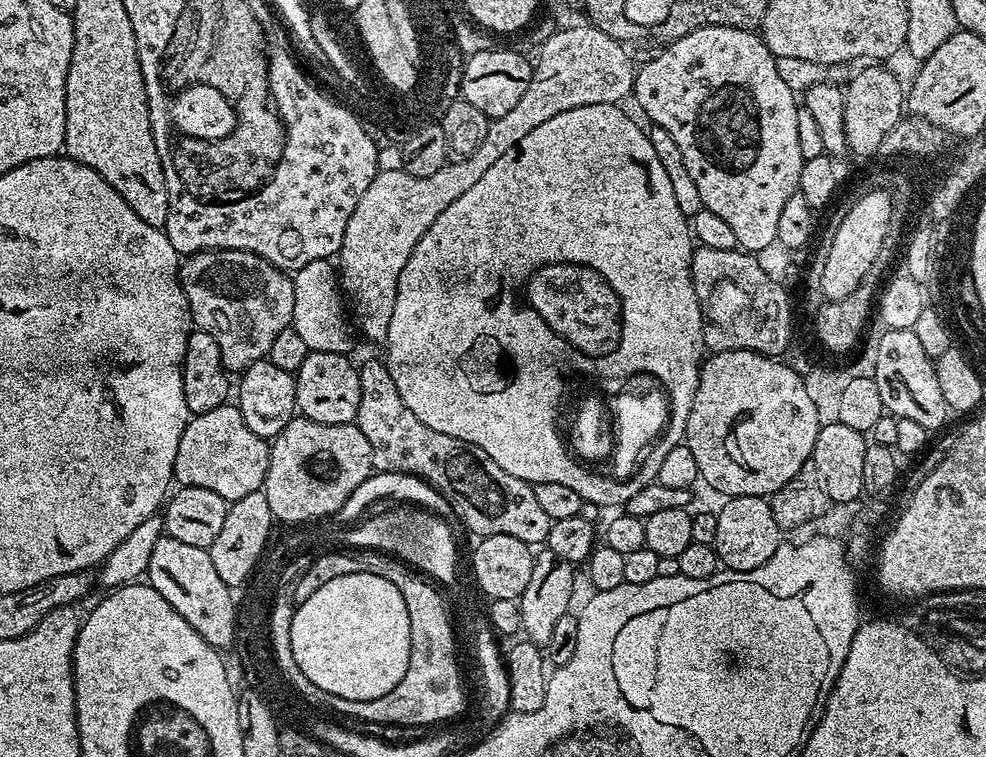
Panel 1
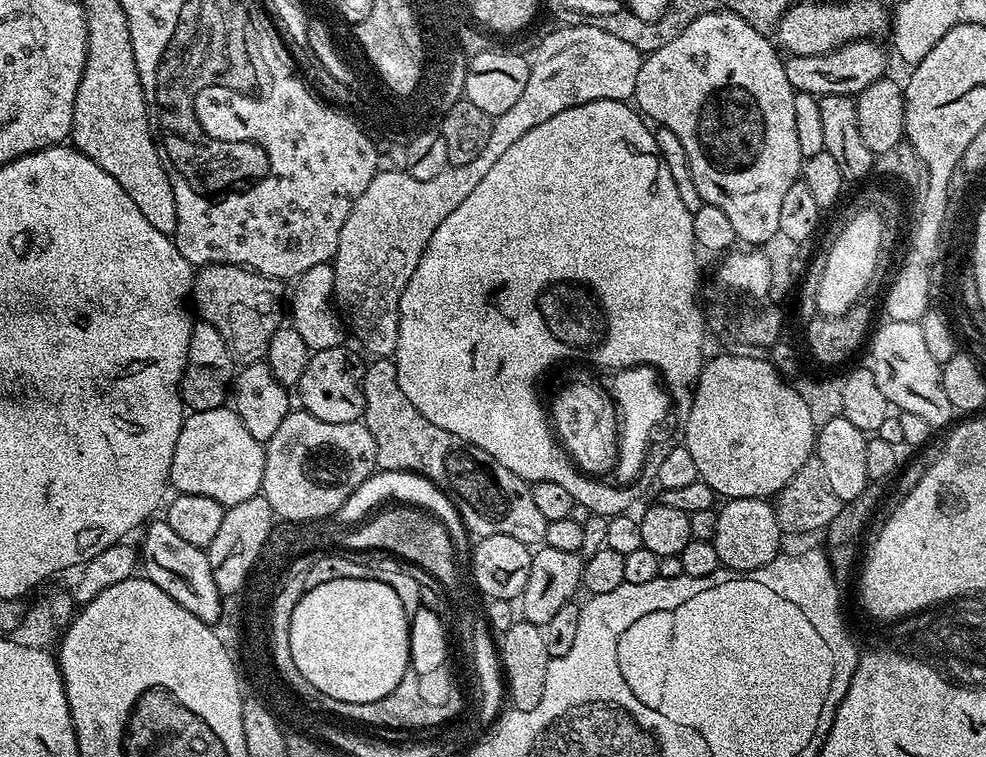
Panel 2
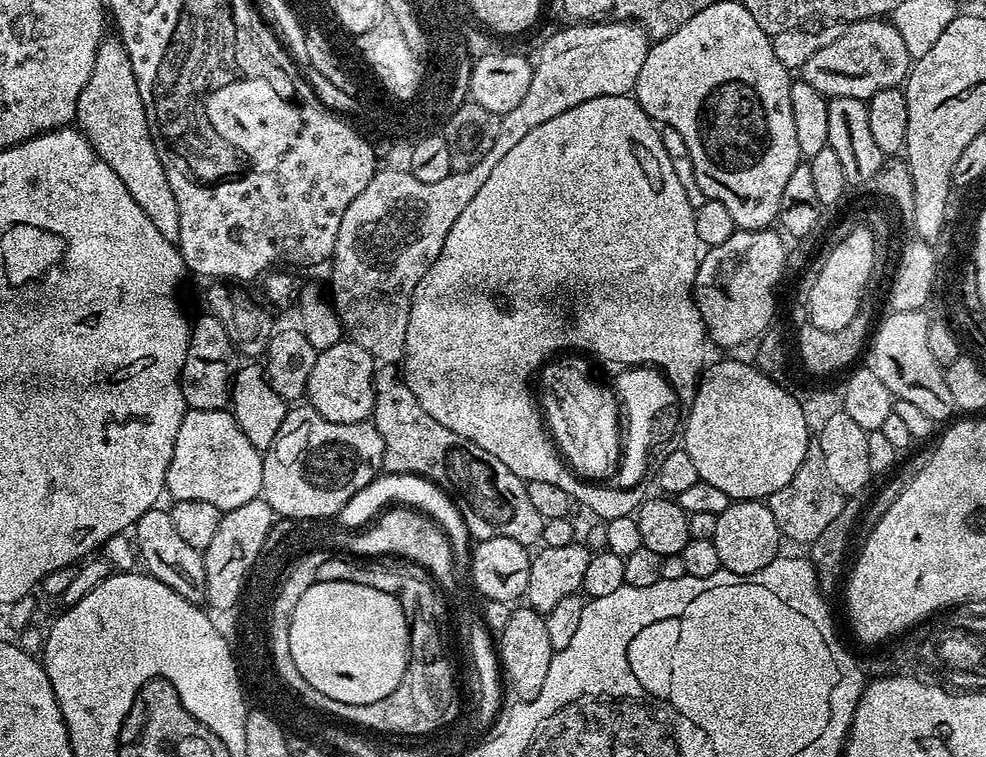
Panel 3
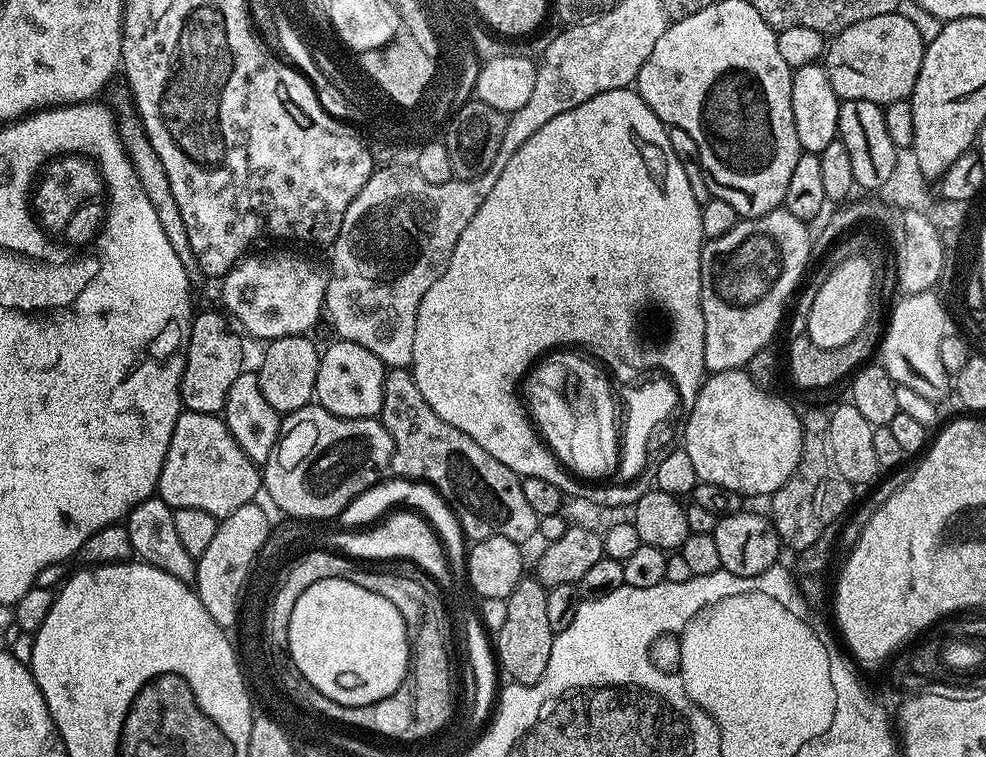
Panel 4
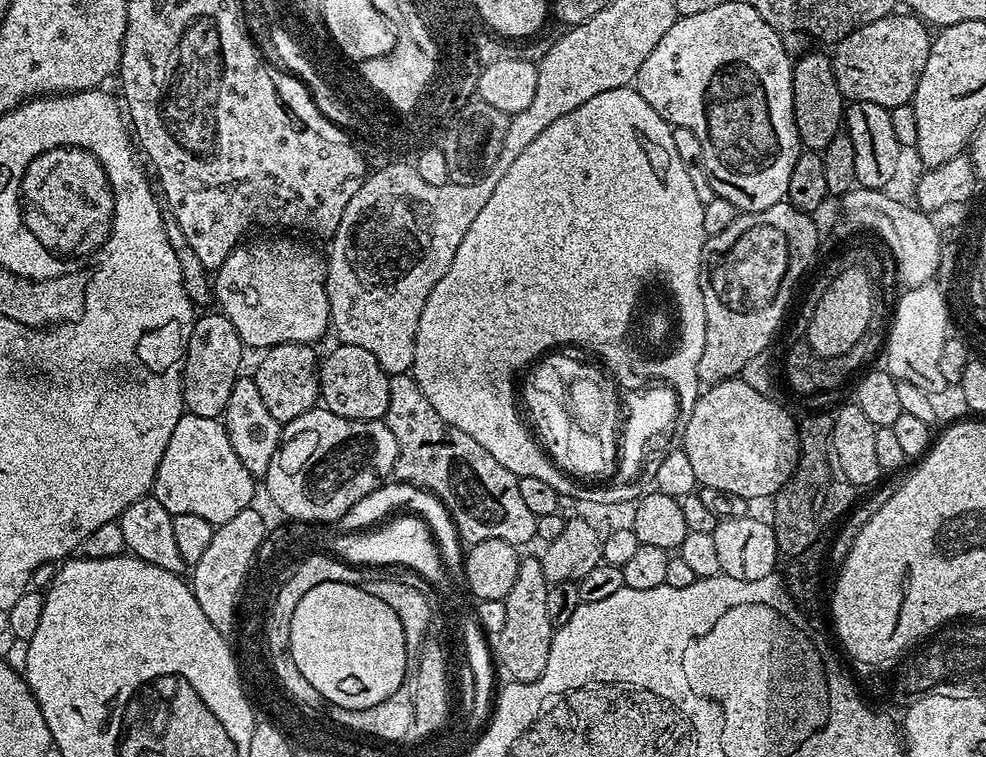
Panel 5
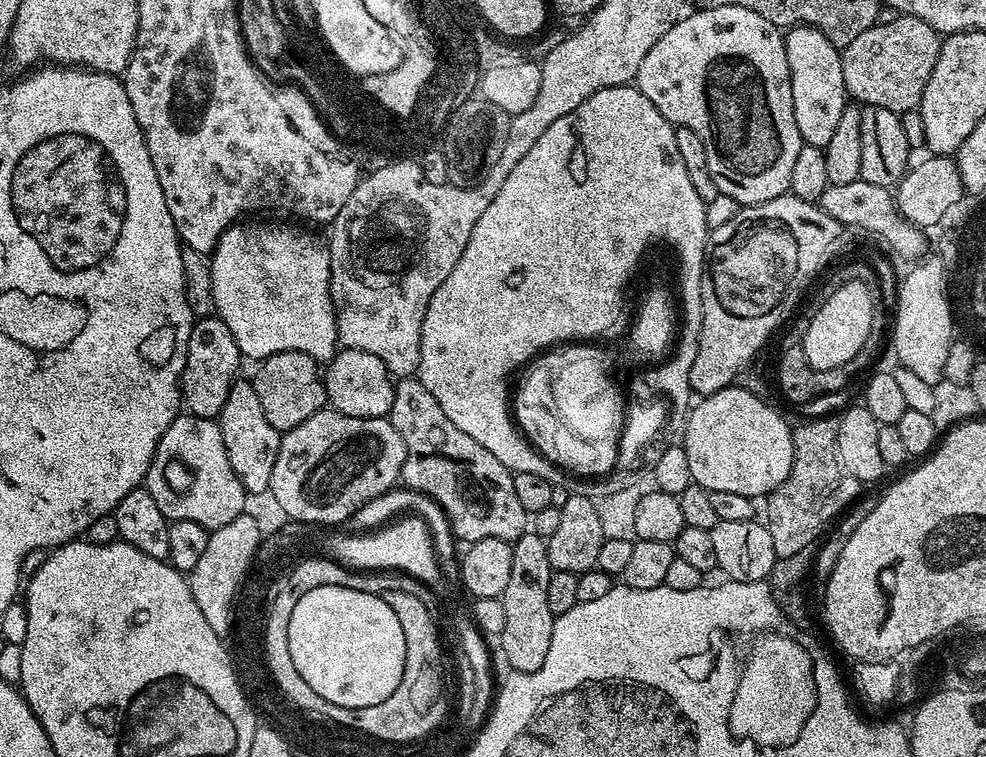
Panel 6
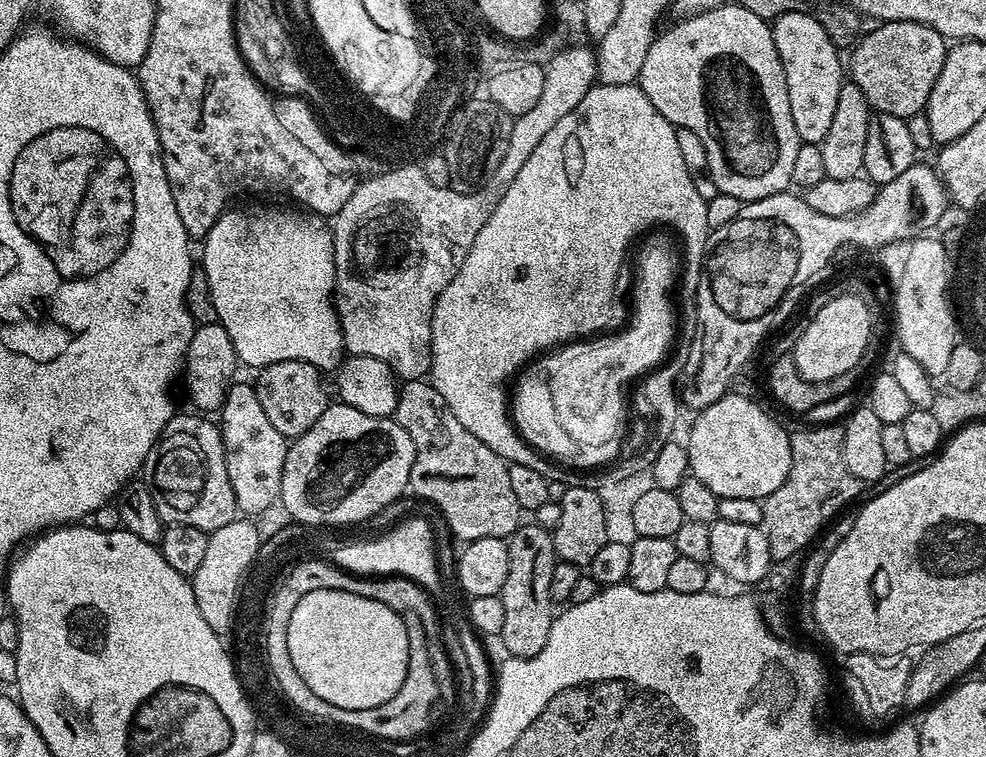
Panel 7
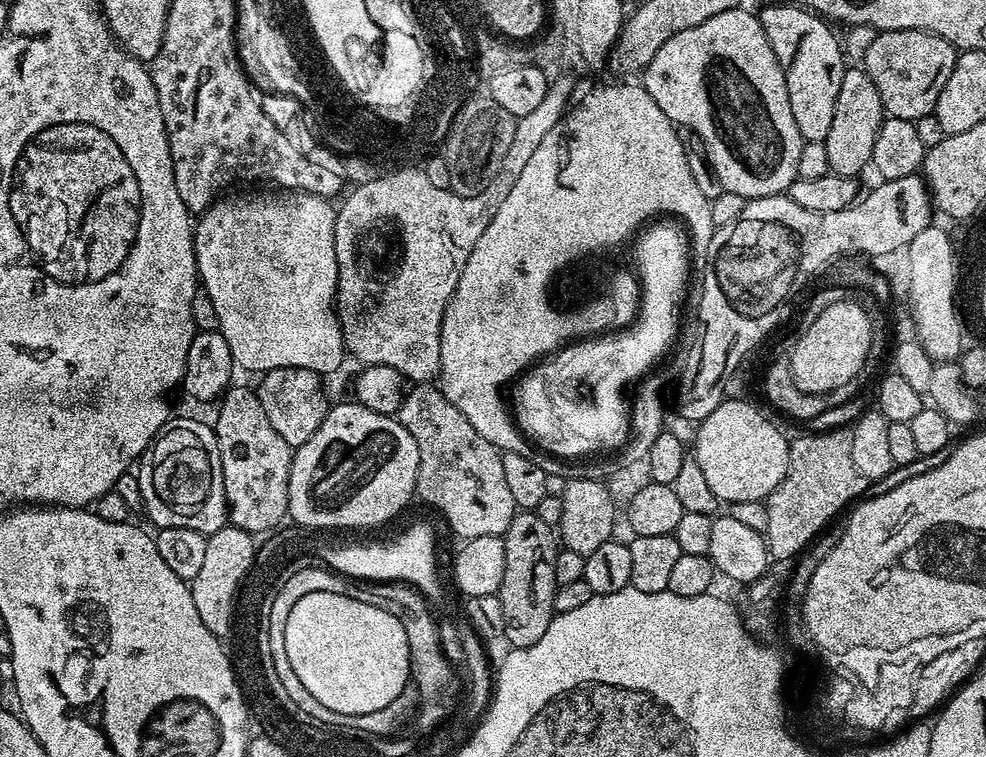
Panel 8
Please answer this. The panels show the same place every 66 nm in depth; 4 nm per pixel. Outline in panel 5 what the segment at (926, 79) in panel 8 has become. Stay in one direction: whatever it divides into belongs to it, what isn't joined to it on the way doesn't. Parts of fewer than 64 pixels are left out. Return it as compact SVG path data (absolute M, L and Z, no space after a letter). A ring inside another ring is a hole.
M893 14L886 18L878 18L878 22L870 22L866 26L855 28L846 39L835 45L836 53L831 53L830 59L834 78L838 82L838 90L844 96L845 101L874 102L889 110L903 104L911 104L912 95L918 90L918 78L922 78L922 70L930 54L932 36L925 21L915 14L907 15Z

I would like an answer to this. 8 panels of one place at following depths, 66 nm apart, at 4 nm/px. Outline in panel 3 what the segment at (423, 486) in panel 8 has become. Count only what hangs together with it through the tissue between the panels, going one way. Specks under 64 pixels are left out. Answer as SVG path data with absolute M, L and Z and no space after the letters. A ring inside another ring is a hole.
M395 364L377 367L370 423L382 434L383 471L424 476L431 484L440 485L461 512L473 541L514 538L514 542L525 546L539 541L545 520L526 495L525 481L506 470L494 454L486 454L482 446L474 446L474 442L454 434L454 430L446 430L442 422L430 418Z

